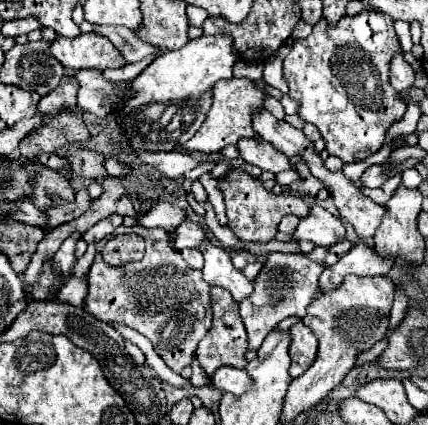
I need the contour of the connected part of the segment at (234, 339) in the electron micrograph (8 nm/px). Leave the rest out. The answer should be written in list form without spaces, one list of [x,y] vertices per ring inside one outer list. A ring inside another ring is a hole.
[[[211,287],[211,309],[213,309],[213,327],[201,339],[201,343],[195,351],[199,365],[205,369],[205,373],[209,377],[223,365],[245,369],[245,365],[247,365],[245,353],[247,353],[249,343],[247,343],[247,333],[245,333],[245,327],[243,327],[243,321],[241,321],[241,315],[239,315],[239,303],[225,289]]]

